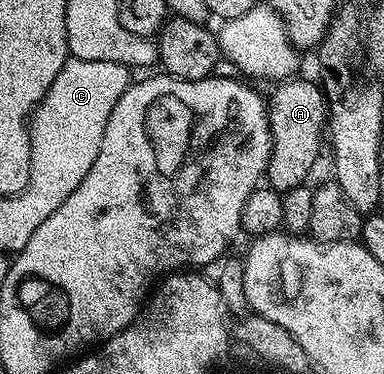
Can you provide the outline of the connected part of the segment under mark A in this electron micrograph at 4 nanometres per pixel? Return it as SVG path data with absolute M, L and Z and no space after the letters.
M303 76L292 77L273 88L273 95L267 98L272 138L267 182L274 190L284 192L310 181L309 173L321 154L321 137L327 134L327 94Z

